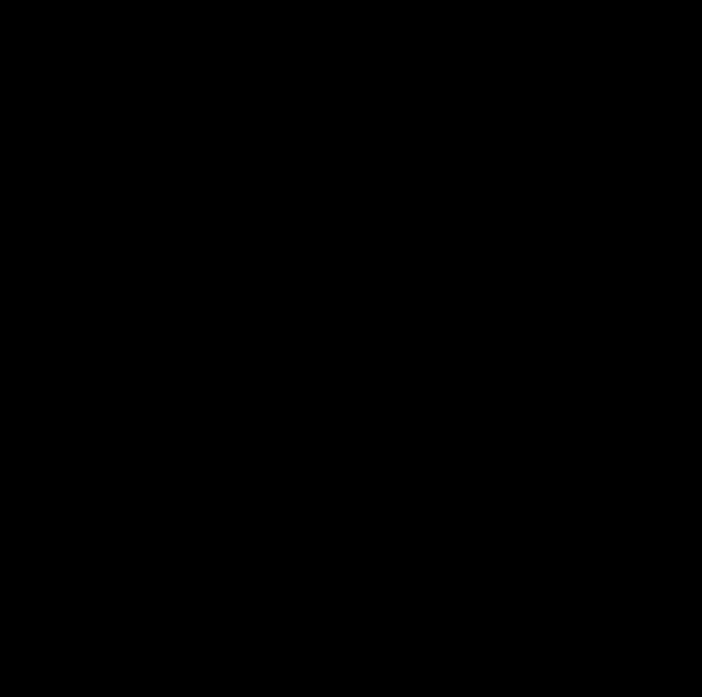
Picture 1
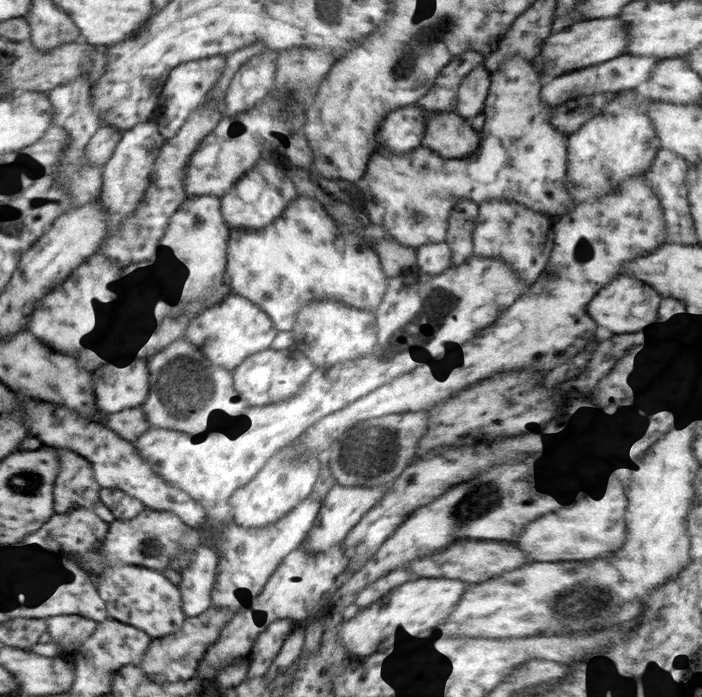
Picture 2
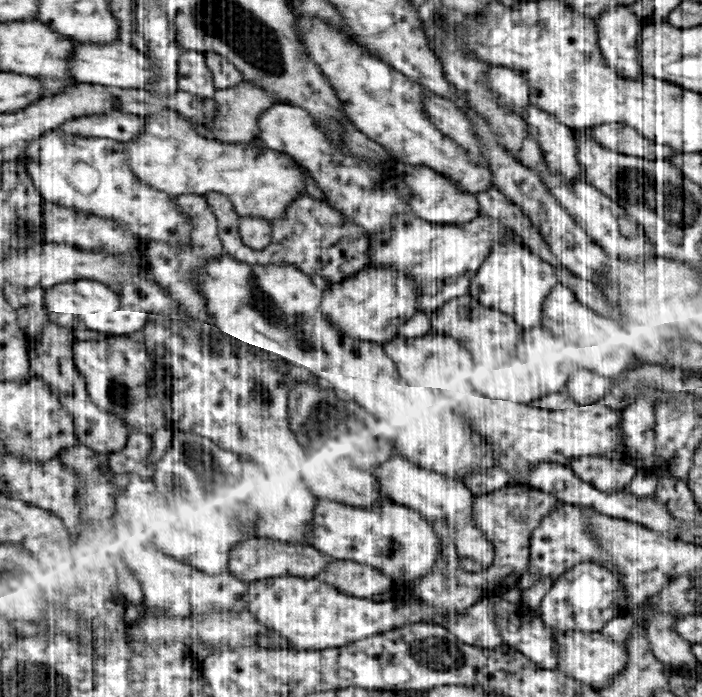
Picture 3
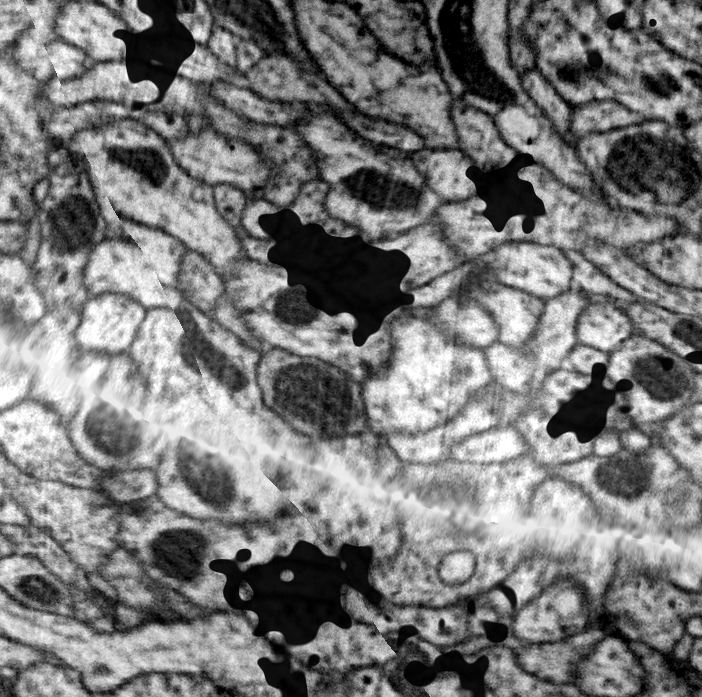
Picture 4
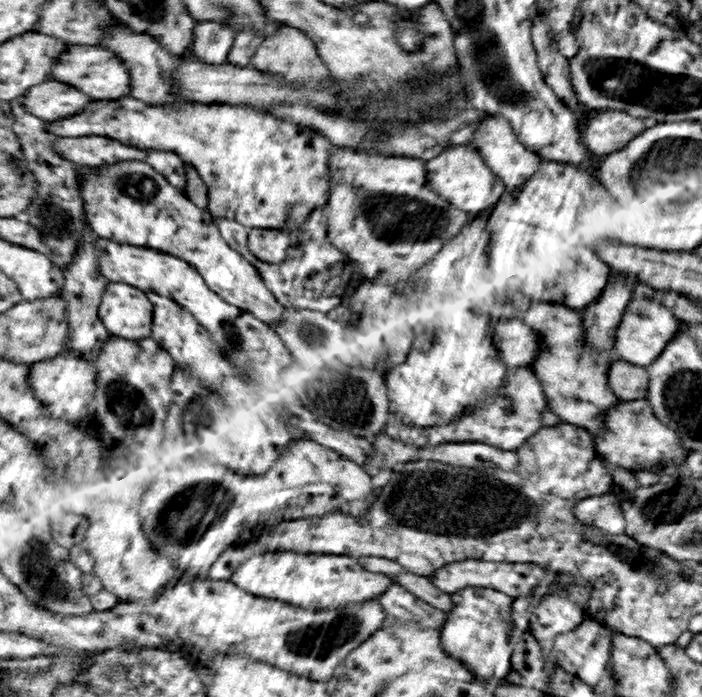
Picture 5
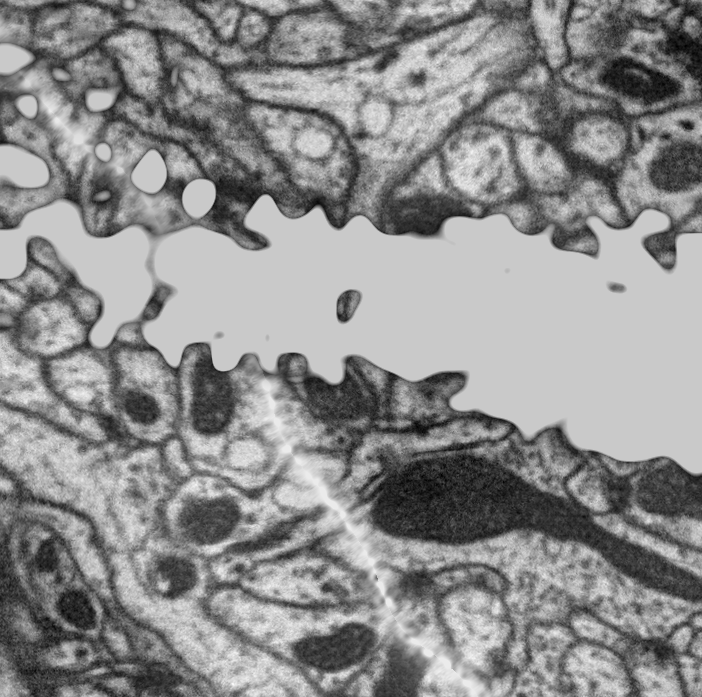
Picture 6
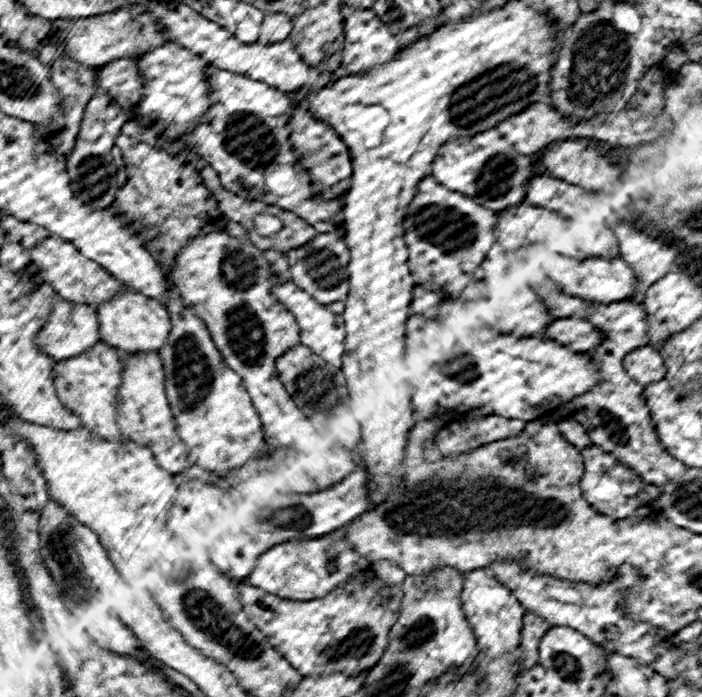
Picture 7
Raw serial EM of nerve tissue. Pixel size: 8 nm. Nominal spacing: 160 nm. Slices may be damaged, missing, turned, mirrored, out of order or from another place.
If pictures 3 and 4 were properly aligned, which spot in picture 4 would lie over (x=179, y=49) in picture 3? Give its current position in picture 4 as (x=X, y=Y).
(x=203, y=34)

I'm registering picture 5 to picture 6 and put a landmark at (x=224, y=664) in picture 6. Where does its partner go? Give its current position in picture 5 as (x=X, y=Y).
(x=219, y=661)

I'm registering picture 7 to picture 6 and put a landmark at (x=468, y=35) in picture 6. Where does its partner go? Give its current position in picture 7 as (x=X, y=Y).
(x=448, y=58)

